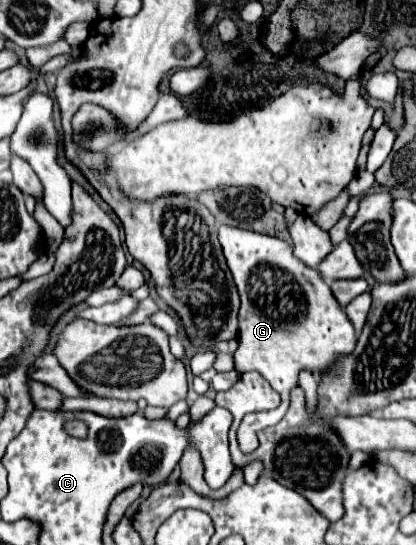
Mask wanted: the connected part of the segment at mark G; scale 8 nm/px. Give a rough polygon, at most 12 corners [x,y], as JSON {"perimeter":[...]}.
{"perimeter":[[222,225],[240,293],[234,365],[282,397],[238,429],[278,425],[298,373],[352,353],[356,331],[284,239]]}

